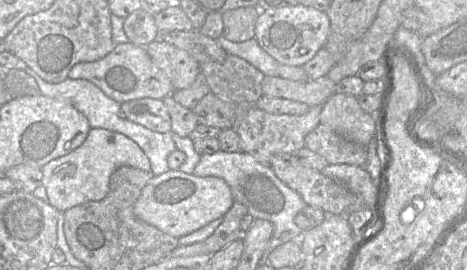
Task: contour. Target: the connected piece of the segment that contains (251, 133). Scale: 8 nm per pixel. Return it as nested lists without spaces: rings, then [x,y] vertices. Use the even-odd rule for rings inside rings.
[[[316,105],[304,115],[275,115],[256,106],[250,106],[248,113],[236,127],[240,147],[243,152],[253,156],[262,164],[270,164],[271,158],[278,153],[295,154],[305,147],[306,136],[320,125],[320,113],[323,105]]]

